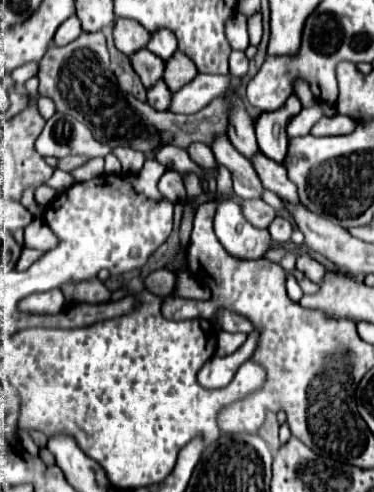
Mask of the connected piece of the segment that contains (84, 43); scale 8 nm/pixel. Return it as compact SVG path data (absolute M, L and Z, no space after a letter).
M99 31L97 33L81 33L75 41L71 41L65 47L51 45L39 63L41 65L39 75L37 75L39 77L39 95L53 99L59 113L67 113L67 115L83 121L83 125L87 125L91 129L93 137L109 147L123 145L123 147L131 147L131 149L137 149L143 153L151 151L157 145L177 145L181 149L187 149L187 145L191 145L195 141L211 145L213 135L225 133L227 121L229 121L229 107L223 99L211 101L199 113L193 113L193 115L175 115L175 113L167 113L167 111L155 111L155 109L151 109L151 105L121 91L115 77L107 71L107 63L109 63L109 51L105 45L105 37Z

